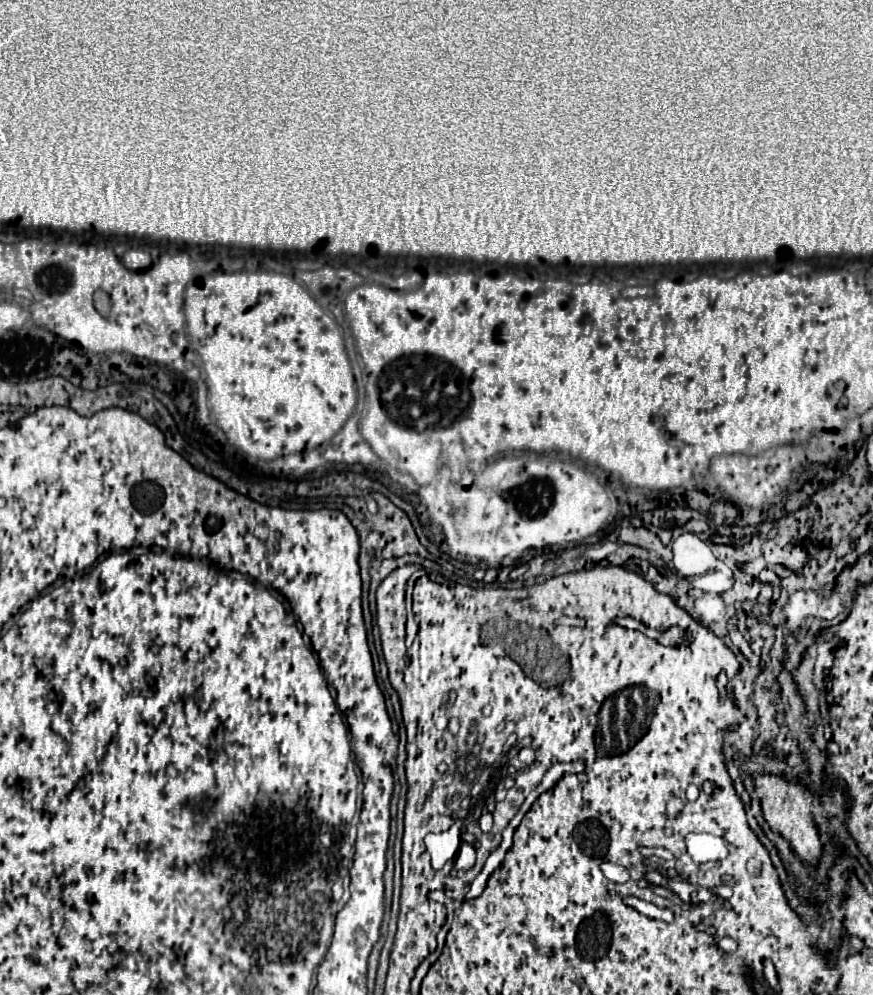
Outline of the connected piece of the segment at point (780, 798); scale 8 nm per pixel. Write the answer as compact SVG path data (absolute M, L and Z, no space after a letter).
M754 774L754 784L756 792L762 800L762 812L764 820L774 832L780 832L796 852L796 856L804 862L816 864L818 856L822 852L822 842L818 838L818 828L812 820L812 808L814 808L814 798L808 790L800 788L798 784L790 784L784 780L784 776L768 776L768 774Z

